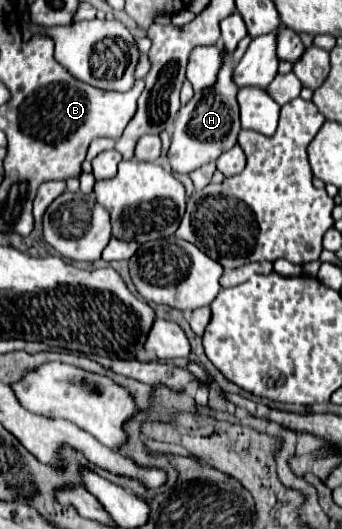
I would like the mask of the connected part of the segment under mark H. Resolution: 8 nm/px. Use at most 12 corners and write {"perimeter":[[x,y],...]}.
{"perimeter":[[224,54],[218,82],[174,120],[166,160],[188,174],[236,144],[238,86]]}

